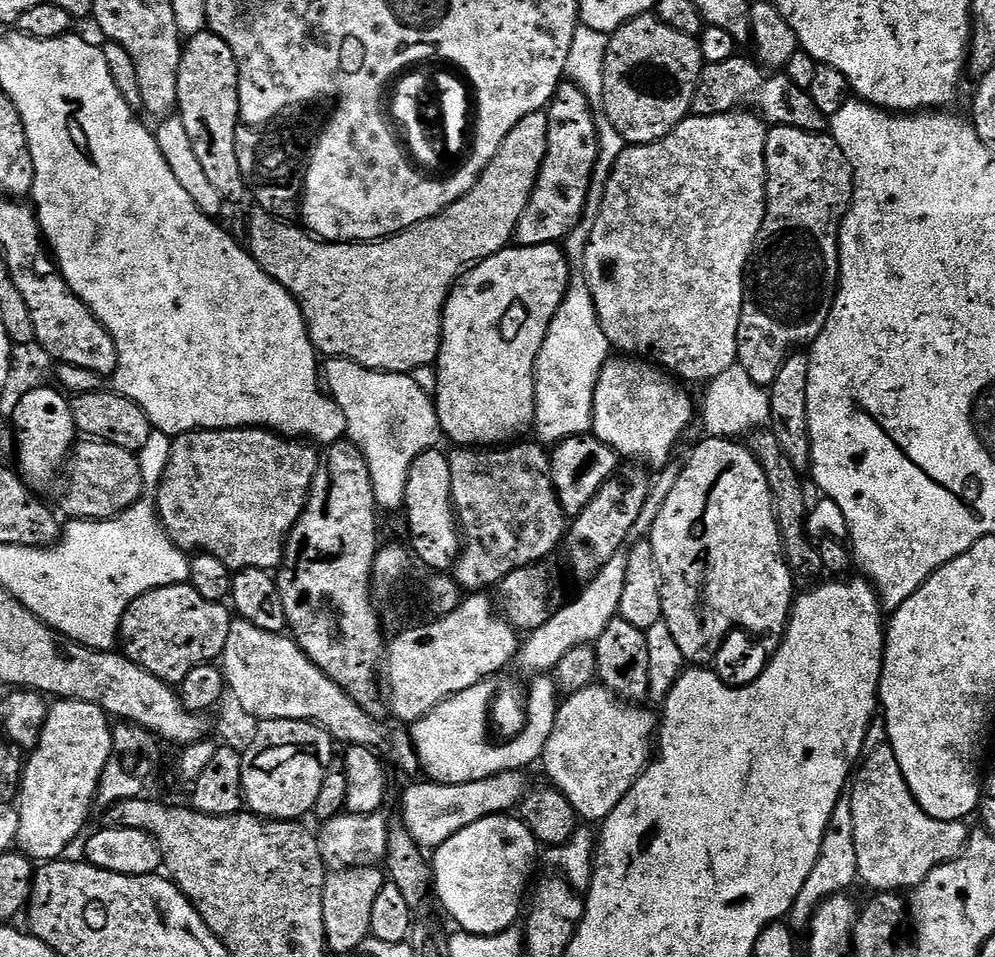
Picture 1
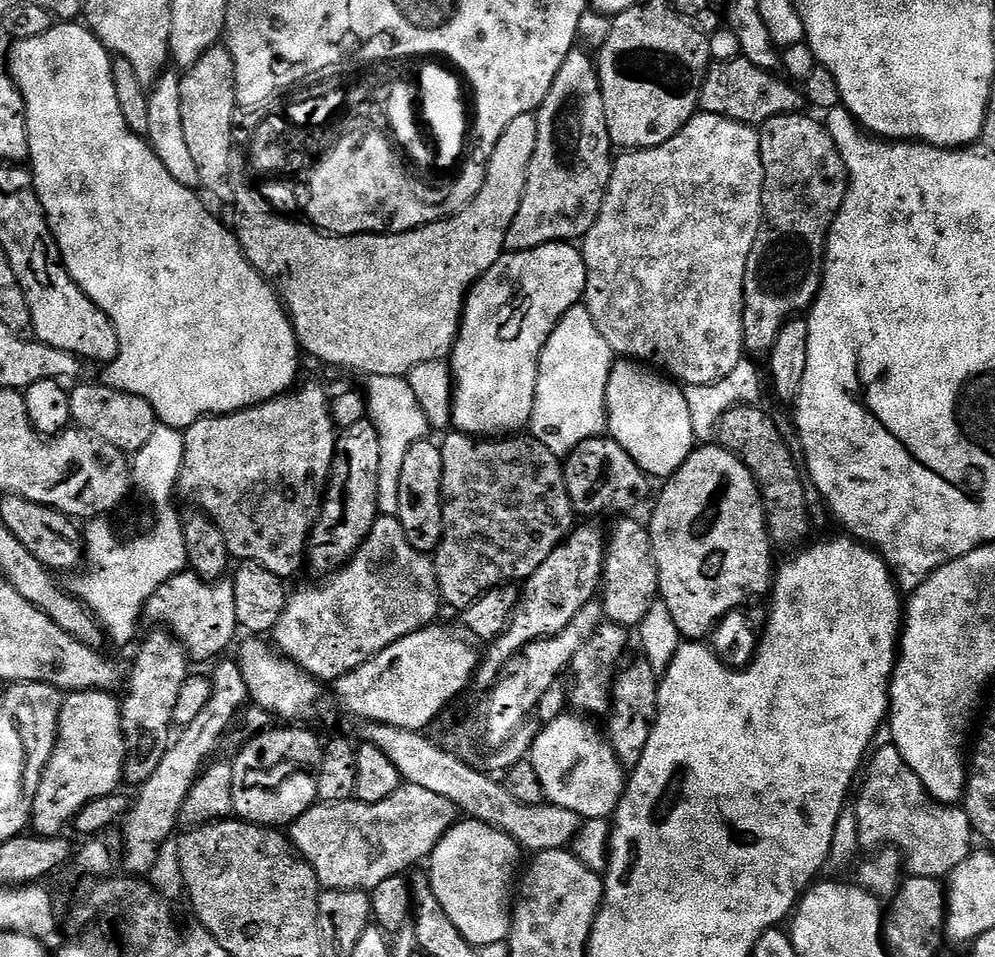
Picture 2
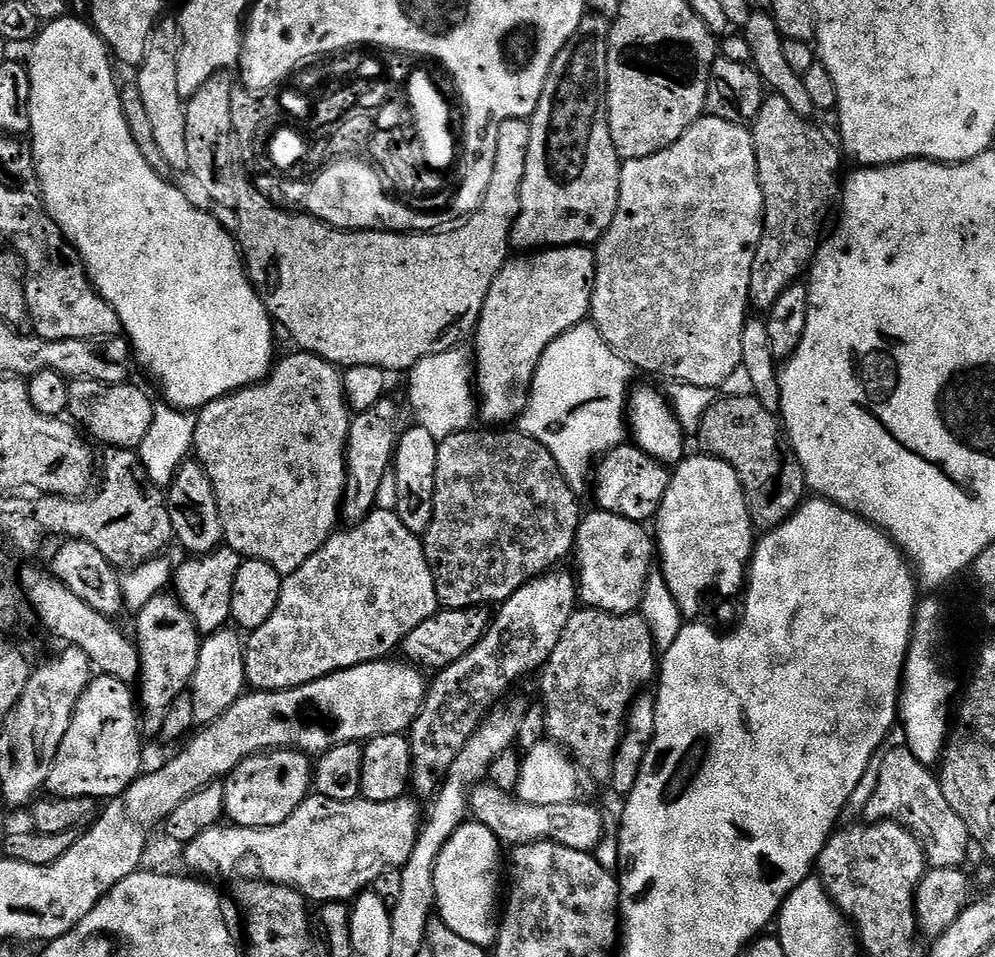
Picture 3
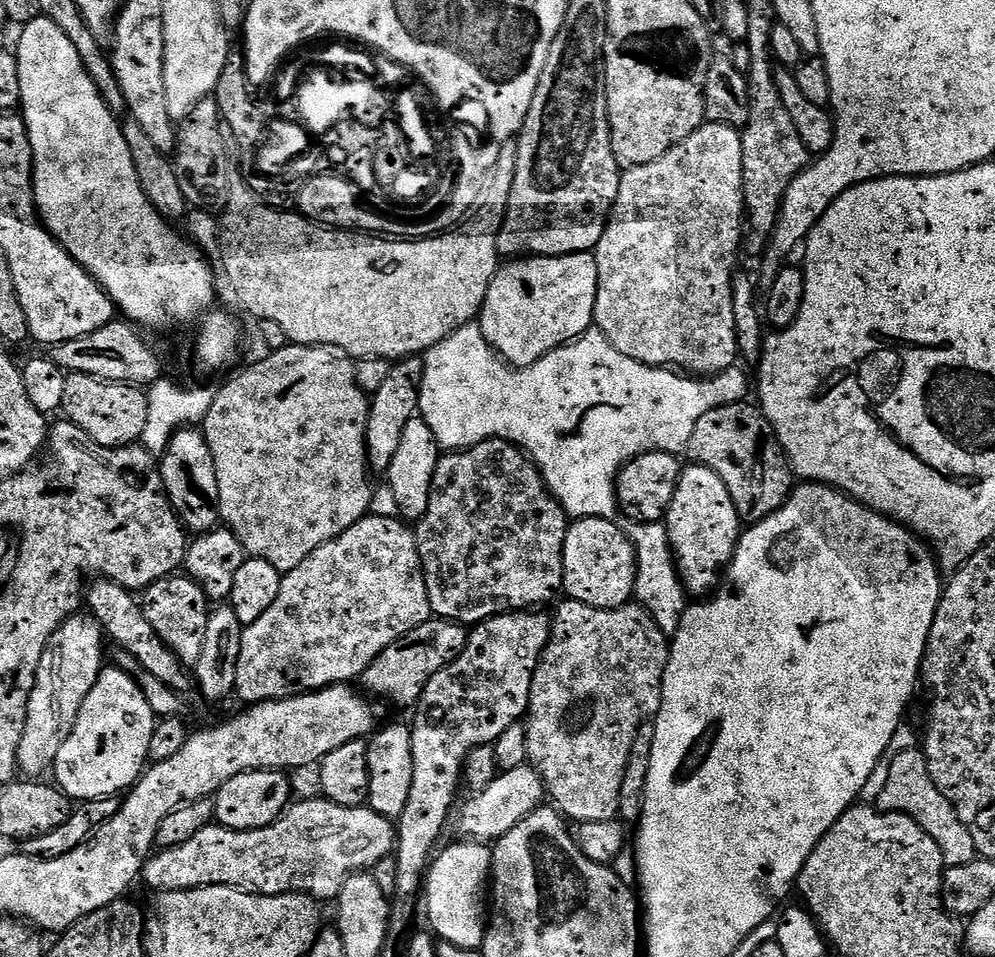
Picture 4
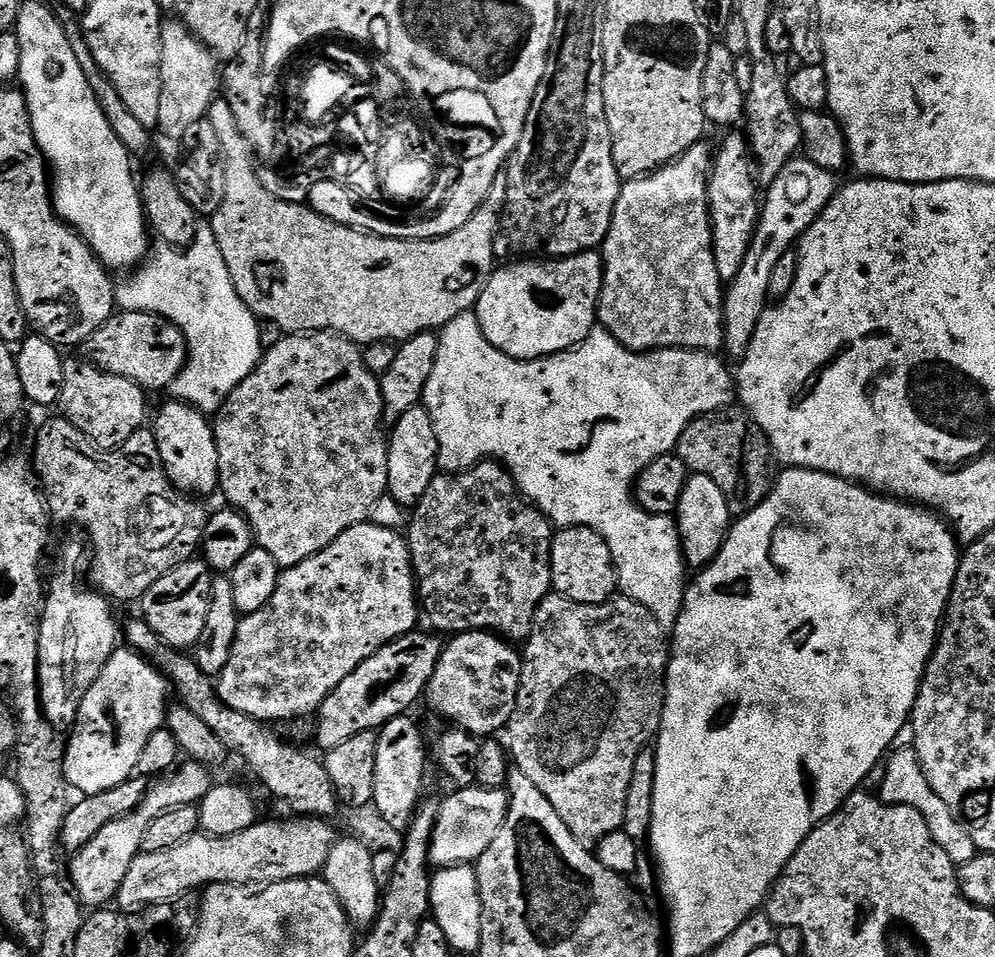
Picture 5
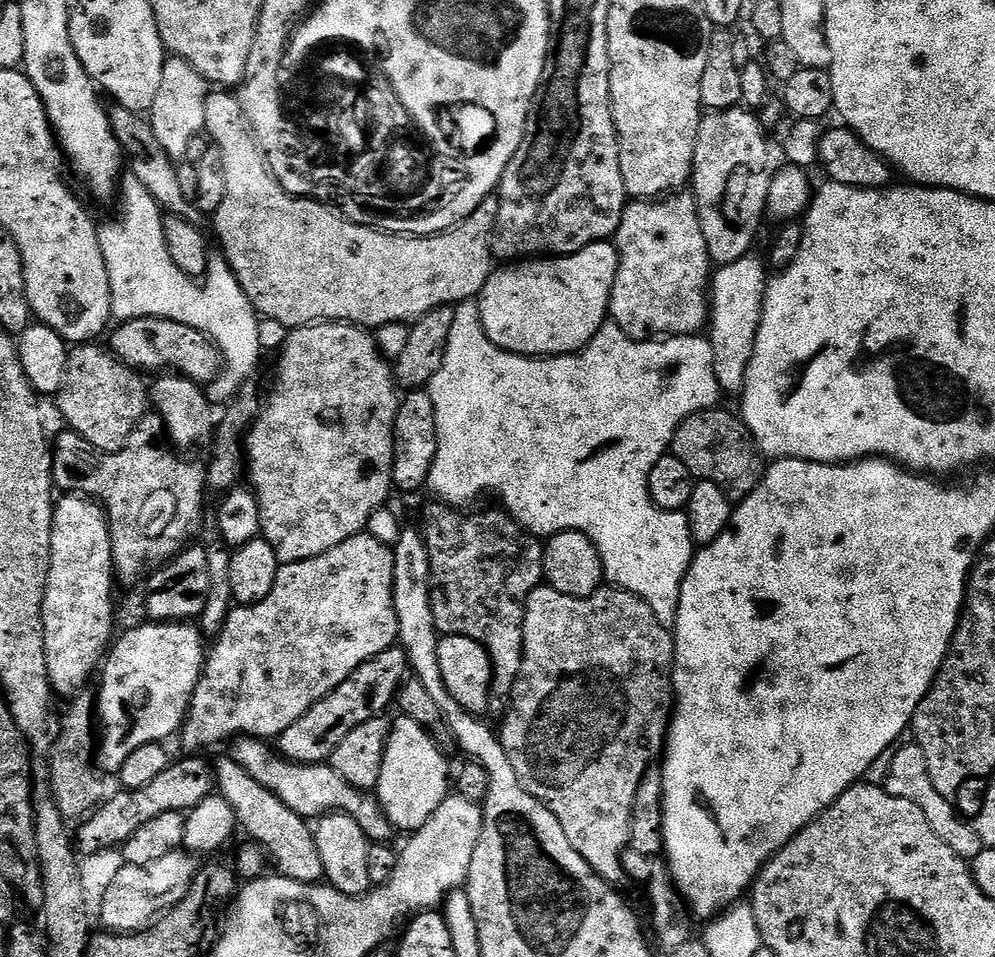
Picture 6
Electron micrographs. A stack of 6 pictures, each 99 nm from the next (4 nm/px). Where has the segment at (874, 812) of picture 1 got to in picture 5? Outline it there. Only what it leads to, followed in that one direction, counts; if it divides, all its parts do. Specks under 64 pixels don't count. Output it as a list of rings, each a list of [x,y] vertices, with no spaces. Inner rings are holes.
[[[897,748],[887,757],[886,760],[886,778],[882,778],[882,786],[878,790],[878,795],[885,804],[901,804],[910,806],[926,818],[926,826],[930,826],[930,834],[934,834],[934,842],[950,854],[950,862],[956,865],[962,865],[970,862],[970,858],[978,855],[978,849],[974,846],[974,838],[950,814],[950,806],[930,790],[930,782],[926,782],[926,774],[922,770],[922,762],[918,758],[915,748]]]

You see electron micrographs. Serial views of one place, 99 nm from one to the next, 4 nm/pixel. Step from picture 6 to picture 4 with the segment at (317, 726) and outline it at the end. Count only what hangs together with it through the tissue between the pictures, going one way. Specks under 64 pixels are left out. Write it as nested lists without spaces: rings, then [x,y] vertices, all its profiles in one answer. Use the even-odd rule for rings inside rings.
[[[433,618],[422,622],[422,626],[410,630],[410,634],[386,646],[386,650],[382,650],[382,654],[378,654],[374,662],[370,662],[362,677],[362,684],[365,684],[363,687],[373,697],[381,696],[382,699],[393,700],[396,704],[415,705],[426,690],[430,678],[434,678],[438,670],[447,668],[450,662],[458,658],[458,654],[462,654],[468,634],[469,629],[465,625],[455,624],[453,620]]]

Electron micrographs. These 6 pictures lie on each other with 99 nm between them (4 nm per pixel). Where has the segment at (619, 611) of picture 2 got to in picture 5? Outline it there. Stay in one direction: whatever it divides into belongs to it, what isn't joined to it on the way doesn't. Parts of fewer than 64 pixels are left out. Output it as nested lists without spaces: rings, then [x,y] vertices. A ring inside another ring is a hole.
[[[561,528],[553,535],[552,586],[555,595],[570,598],[570,602],[583,604],[605,604],[618,592],[616,566],[610,552],[610,546],[598,534],[589,528]]]

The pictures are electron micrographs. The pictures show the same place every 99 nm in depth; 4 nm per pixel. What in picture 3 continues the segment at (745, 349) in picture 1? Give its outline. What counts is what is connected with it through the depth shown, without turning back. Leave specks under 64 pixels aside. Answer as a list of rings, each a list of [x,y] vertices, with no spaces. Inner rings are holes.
[[[772,94],[765,99],[750,125],[756,173],[764,199],[764,232],[754,249],[750,274],[748,298],[753,309],[766,310],[774,306],[778,294],[809,271],[828,203],[832,199],[833,203],[838,196],[837,145],[833,141],[832,145],[808,123],[812,122],[790,110],[786,98]]]

